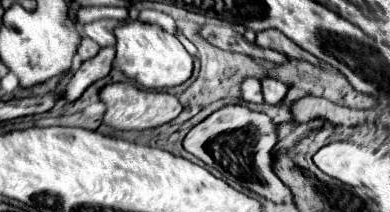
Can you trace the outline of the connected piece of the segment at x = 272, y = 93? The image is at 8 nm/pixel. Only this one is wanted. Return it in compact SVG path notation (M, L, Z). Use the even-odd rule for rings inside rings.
M266 80L266 84L262 84L262 94L268 104L278 106L284 100L284 96L288 94L288 86L278 80Z

